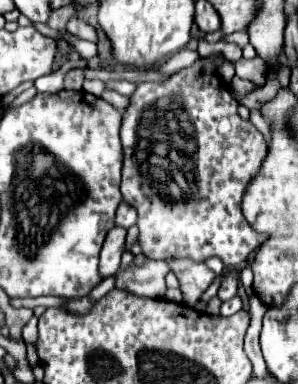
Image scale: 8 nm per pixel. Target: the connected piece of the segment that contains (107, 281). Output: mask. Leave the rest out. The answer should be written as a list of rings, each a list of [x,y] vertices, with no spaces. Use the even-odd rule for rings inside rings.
[[[112,275],[108,278],[103,279],[96,287],[94,287],[94,289],[92,289],[88,296],[93,300],[98,300],[114,288],[115,275]]]

